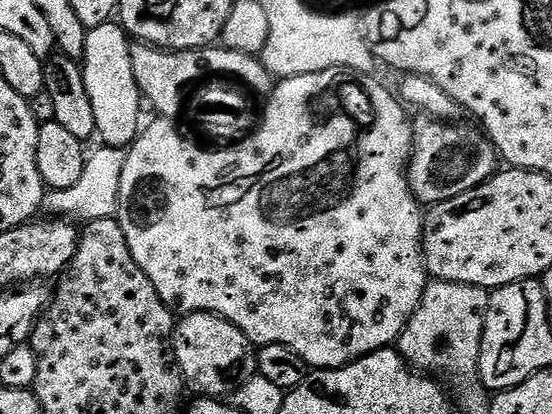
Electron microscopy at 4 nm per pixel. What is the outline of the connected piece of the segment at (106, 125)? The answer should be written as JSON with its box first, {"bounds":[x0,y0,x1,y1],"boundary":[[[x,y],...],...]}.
{"bounds":[81,21,143,148],"boundary":[[[110,21],[88,30],[81,60],[82,75],[95,114],[96,136],[106,147],[128,148],[141,129],[139,115],[143,100],[132,72],[130,49],[130,38],[118,22]]]}

